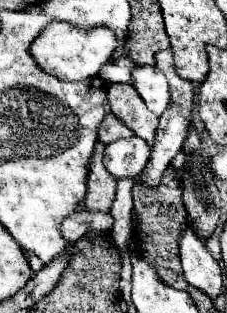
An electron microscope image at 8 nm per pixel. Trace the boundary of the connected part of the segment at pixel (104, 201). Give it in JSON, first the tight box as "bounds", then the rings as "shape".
{"bounds":[84,144,116,212],"shape":[[[96,144],[94,156],[90,160],[90,174],[88,174],[88,194],[84,200],[84,210],[88,212],[110,212],[114,198],[116,198],[116,180],[108,174],[102,164],[104,144]]]}

